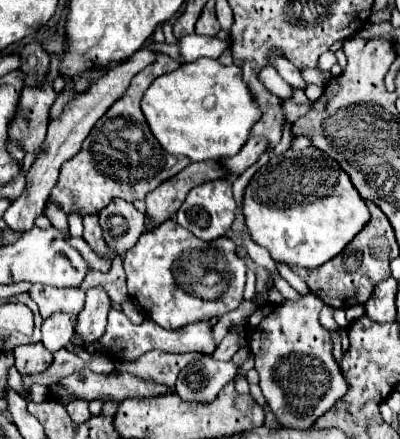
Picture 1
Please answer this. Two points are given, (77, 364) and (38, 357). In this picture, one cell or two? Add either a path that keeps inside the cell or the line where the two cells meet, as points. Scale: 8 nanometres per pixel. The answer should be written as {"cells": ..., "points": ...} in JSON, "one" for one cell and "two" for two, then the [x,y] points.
{"cells":"two","points":[[21,375],[37,374],[44,372],[44,370],[47,370],[52,365],[53,353]]}

